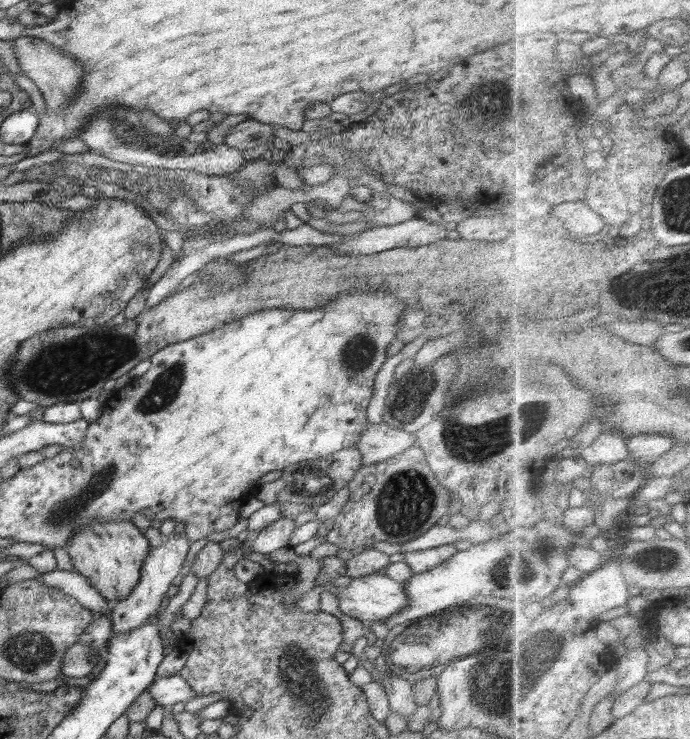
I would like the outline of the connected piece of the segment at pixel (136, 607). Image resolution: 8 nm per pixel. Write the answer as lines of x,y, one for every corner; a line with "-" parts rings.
170,533
169,536
162,537
160,546
150,548
147,558
142,564
138,584
136,584
136,587
127,598
116,602
114,608
111,608
111,620
113,623
111,636
118,635
120,632
126,633
130,630
135,630
145,624
152,616
158,614
164,595
167,594
169,588
173,587
172,581
181,573
182,565
186,560
191,544
184,533

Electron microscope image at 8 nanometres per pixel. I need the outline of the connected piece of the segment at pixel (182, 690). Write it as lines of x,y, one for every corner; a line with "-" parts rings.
179,675
156,677
148,692
150,697
163,707
177,702
186,703
196,697
186,680

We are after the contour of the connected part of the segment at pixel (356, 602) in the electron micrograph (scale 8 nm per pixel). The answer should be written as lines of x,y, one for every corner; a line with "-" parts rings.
372,574
354,578
335,594
344,615
370,624
401,612
408,602
403,584
388,576

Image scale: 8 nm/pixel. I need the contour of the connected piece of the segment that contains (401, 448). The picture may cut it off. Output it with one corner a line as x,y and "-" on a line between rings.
382,421
380,424
369,422
356,447
360,451
362,465
371,465
407,451
414,444
413,433
392,428

